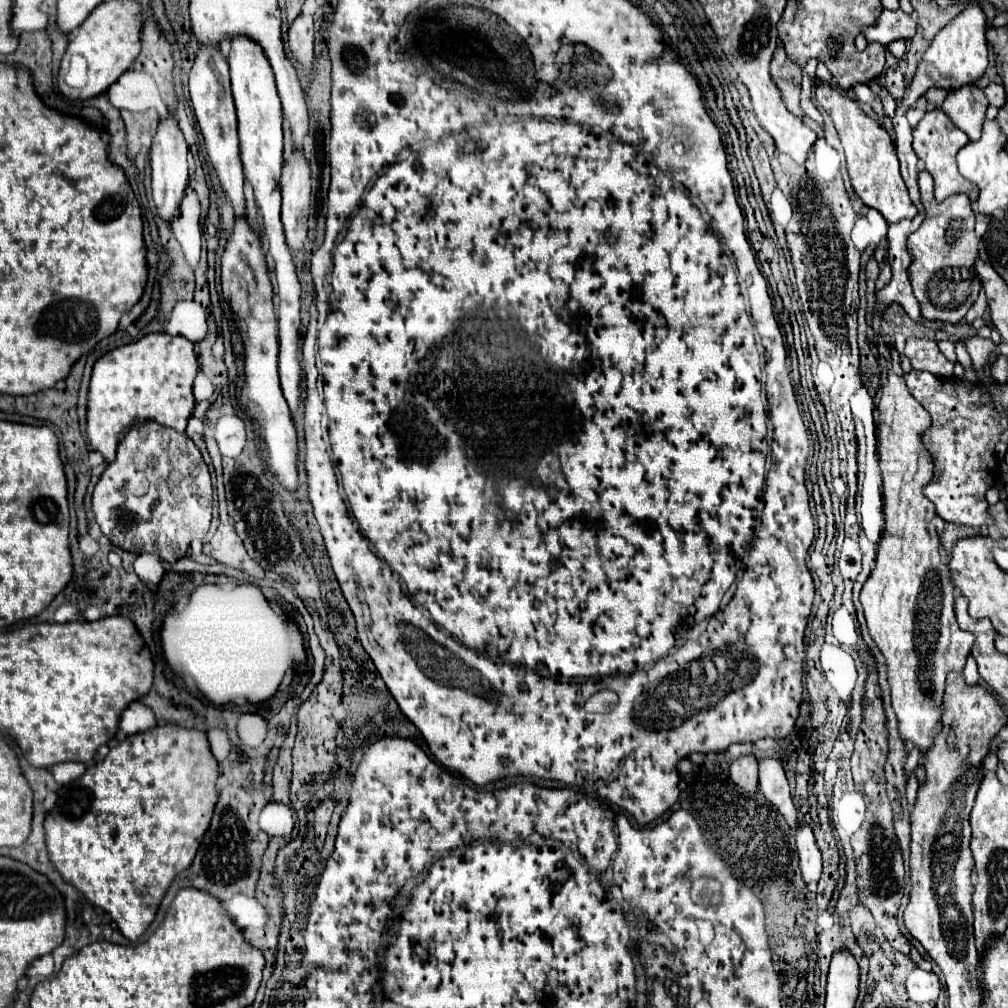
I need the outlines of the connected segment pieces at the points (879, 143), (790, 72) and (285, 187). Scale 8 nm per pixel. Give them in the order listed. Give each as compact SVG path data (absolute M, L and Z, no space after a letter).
M818 82L816 85L815 96L818 97L817 103L823 101L832 102L830 106L830 116L834 120L836 132L840 136L840 142L846 152L846 162L848 162L848 174L854 186L854 192L862 198L862 202L874 210L878 210L886 222L900 222L904 218L914 218L918 214L916 206L908 198L908 190L902 182L900 170L898 170L898 158L896 150L892 146L892 140L884 128L870 116L866 116L854 100L850 100L846 94L832 89L829 84Z
M782 42L778 44L774 58L772 58L772 66L770 66L770 74L782 94L782 100L786 104L786 108L802 118L802 110L800 110L800 82L802 82L802 70L798 64L794 64L794 60L790 60L790 56L786 54L786 48L782 46Z
M294 152L284 162L280 188L282 188L284 236L290 254L296 256L306 240L308 206L310 206L310 168L302 154Z

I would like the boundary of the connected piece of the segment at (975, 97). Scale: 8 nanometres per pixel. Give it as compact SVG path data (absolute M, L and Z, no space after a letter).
M974 84L952 90L942 104L942 110L950 116L950 120L962 132L968 134L970 140L980 138L986 108L988 108L988 100L986 100L984 92Z

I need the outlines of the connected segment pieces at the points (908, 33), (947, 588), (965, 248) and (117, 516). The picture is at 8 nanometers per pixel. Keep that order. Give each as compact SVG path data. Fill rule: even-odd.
M884 10L872 26L862 30L862 36L866 38L868 44L878 42L882 46L888 46L890 42L900 40L900 38L908 40L914 34L916 34L916 16L906 14L902 10L898 10L898 12Z
M892 350L892 368L888 370L888 384L882 386L882 396L878 400L878 458L884 480L884 514L886 526L882 540L878 544L876 568L870 578L862 586L860 602L866 614L866 624L872 640L880 648L886 658L886 672L890 684L890 702L894 714L898 718L898 734L902 742L910 742L918 746L920 758L926 756L930 746L934 744L934 736L942 730L942 702L946 688L946 674L950 670L962 670L966 664L966 656L974 644L974 636L970 632L960 630L954 616L954 586L948 576L948 566L940 558L940 538L934 526L934 504L922 494L922 486L932 478L932 458L924 450L920 434L930 428L930 414L922 408L922 404L912 398L906 388L904 372L900 366L898 352Z
M918 174L920 200L926 210L922 226L908 236L908 250L912 264L908 276L914 288L914 296L920 304L920 312L926 320L958 322L966 316L980 292L980 278L974 272L974 260L978 256L978 244L974 234L974 212L966 194L952 194L942 202L936 202L932 192L930 174Z
M158 422L134 426L118 444L116 460L106 466L94 492L92 512L102 534L134 554L156 554L168 564L180 560L194 538L202 540L212 520L212 482L194 442Z

